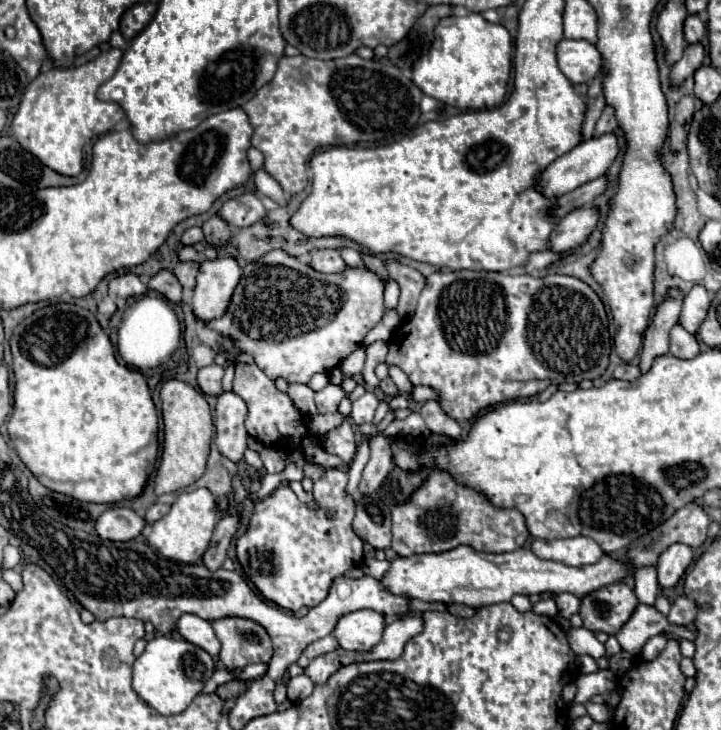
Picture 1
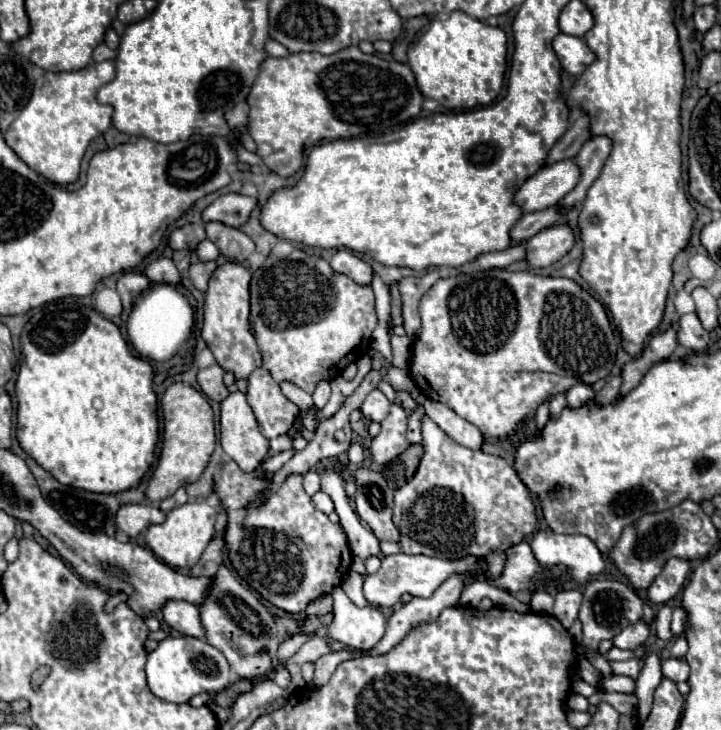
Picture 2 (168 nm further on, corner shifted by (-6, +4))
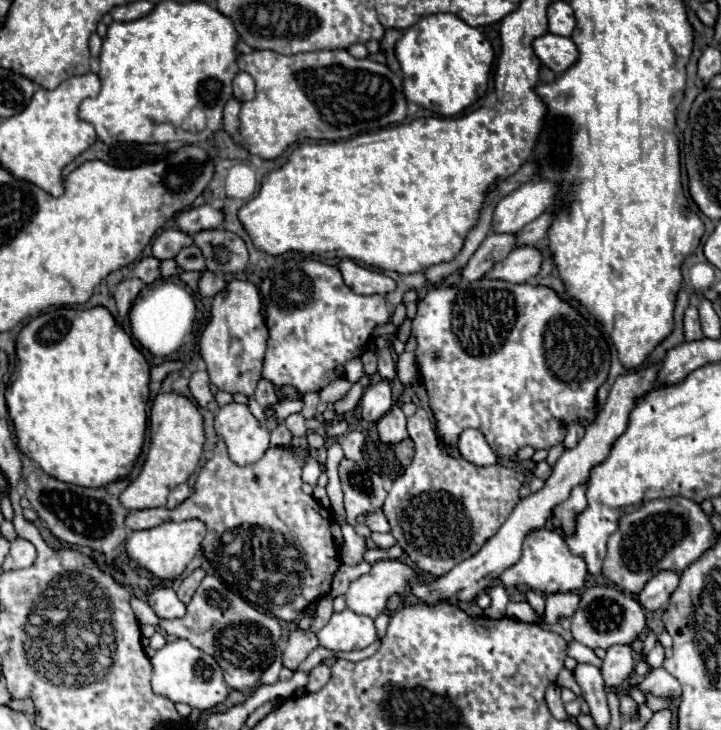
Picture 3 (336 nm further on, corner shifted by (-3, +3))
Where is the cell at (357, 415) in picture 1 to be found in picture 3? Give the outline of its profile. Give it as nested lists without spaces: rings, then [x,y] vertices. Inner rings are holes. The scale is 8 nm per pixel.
[[[387,380],[371,382],[365,388],[365,394],[361,398],[361,410],[365,422],[369,424],[377,422],[391,406],[393,406],[393,396],[391,396],[391,384]]]

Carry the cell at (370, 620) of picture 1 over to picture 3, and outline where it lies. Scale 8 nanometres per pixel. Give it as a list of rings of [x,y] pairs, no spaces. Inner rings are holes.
[[[349,610],[331,616],[325,628],[317,632],[319,646],[327,650],[361,650],[375,642],[377,630],[369,616],[357,616]]]

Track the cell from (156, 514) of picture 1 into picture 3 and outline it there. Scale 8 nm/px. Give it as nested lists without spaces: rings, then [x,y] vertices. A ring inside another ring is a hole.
[[[179,484],[177,488],[173,488],[173,492],[169,494],[169,500],[167,500],[167,508],[175,508],[175,506],[179,506],[187,496],[191,494],[191,490],[189,490],[189,486],[187,484]]]

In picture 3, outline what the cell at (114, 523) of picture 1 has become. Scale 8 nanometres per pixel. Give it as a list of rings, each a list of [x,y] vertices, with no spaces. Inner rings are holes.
[[[217,438],[213,458],[199,470],[195,492],[183,504],[173,510],[133,510],[125,522],[131,530],[147,530],[169,520],[201,520],[207,528],[201,550],[217,576],[247,602],[293,622],[309,604],[331,590],[333,574],[341,564],[339,548],[331,536],[329,510],[305,494],[301,486],[301,462],[289,448],[269,448],[259,462],[239,466],[229,458],[225,442]]]

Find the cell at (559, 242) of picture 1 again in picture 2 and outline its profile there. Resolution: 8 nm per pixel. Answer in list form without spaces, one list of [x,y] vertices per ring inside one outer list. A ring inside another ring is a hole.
[[[568,223],[546,227],[528,239],[526,261],[536,269],[550,267],[554,261],[562,259],[574,247],[574,243],[576,237]]]

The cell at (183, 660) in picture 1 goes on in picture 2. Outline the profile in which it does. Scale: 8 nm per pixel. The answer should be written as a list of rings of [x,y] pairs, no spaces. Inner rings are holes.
[[[166,637],[148,655],[146,679],[150,691],[162,701],[188,703],[190,697],[210,691],[218,693],[230,685],[230,667],[224,655],[204,639],[196,637]]]

